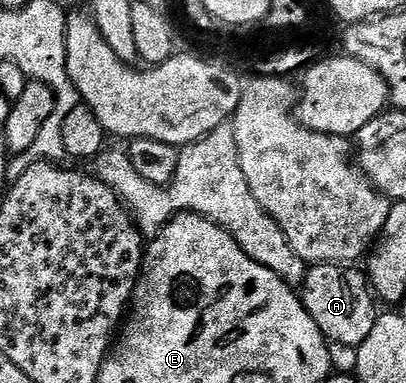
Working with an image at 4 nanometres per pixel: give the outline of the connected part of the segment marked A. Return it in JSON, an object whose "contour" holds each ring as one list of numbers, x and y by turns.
{"contour":[[313,265,305,272,304,284,299,290,300,301,306,307,310,319,318,323,329,342,337,345,358,346,374,328,378,316,377,298,367,276,356,267,347,265]]}

